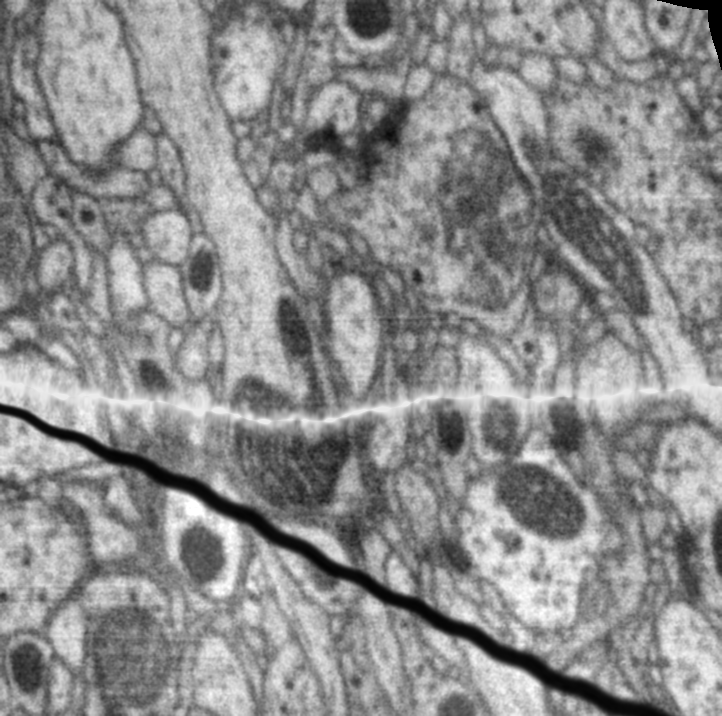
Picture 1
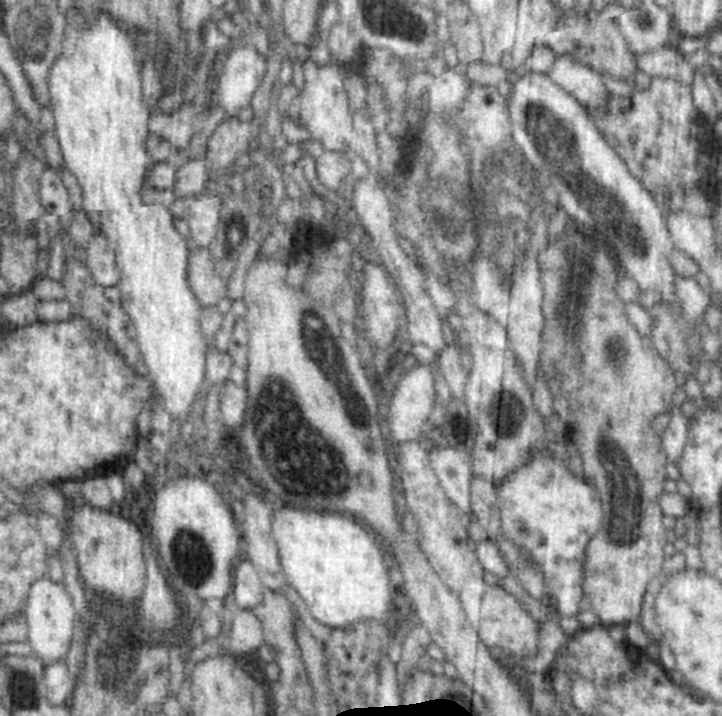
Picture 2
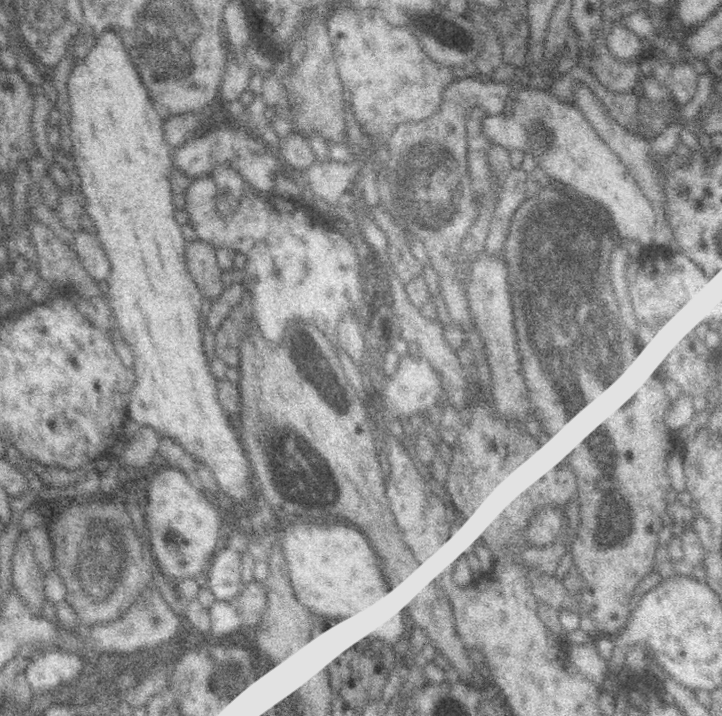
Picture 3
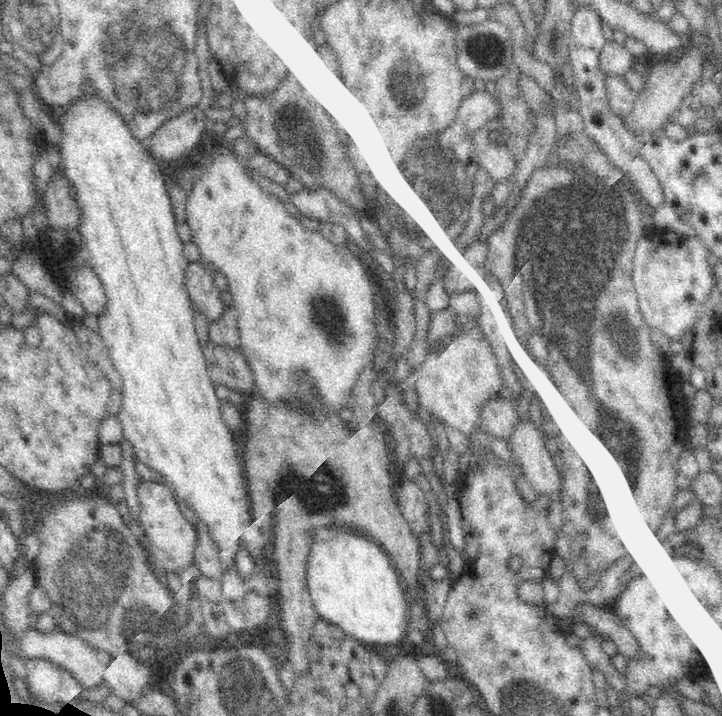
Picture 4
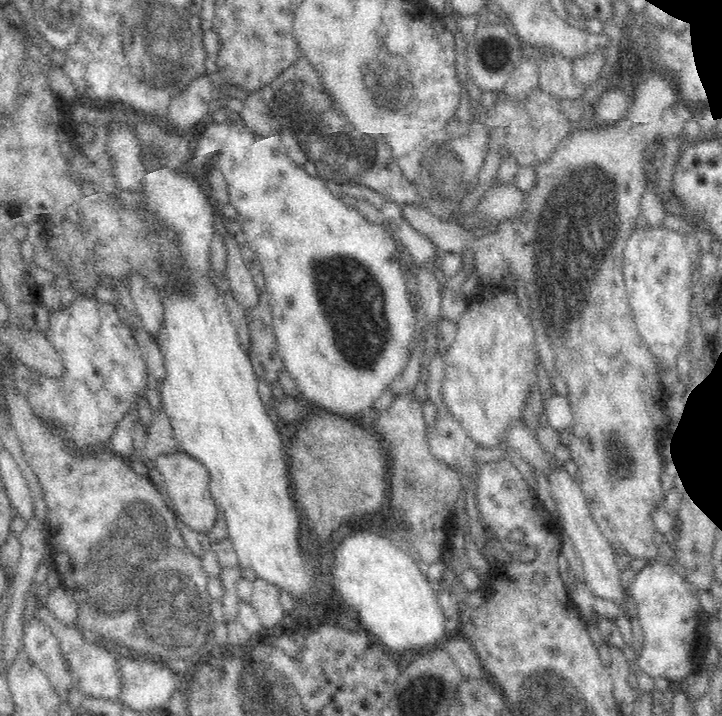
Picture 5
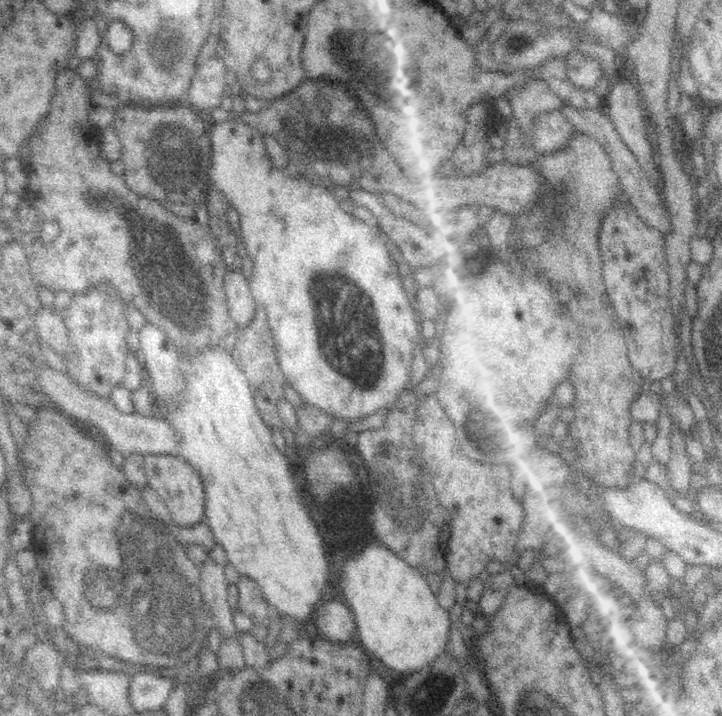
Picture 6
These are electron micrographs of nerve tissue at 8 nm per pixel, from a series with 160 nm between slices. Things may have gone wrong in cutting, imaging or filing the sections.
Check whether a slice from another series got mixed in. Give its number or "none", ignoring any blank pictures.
none

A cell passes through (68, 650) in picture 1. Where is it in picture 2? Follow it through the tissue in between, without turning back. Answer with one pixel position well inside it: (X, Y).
(51, 618)

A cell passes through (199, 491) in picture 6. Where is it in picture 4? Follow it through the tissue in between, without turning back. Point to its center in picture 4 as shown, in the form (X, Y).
(171, 541)

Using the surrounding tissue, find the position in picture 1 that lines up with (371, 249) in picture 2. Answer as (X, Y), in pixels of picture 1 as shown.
(352, 258)

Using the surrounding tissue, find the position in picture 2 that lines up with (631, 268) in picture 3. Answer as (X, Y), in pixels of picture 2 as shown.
(648, 273)

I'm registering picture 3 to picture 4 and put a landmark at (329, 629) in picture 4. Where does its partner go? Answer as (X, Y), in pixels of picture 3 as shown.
(326, 619)

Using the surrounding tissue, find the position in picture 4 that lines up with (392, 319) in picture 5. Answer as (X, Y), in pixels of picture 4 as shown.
(367, 332)

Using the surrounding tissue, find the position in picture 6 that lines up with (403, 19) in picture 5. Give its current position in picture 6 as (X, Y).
(412, 11)

